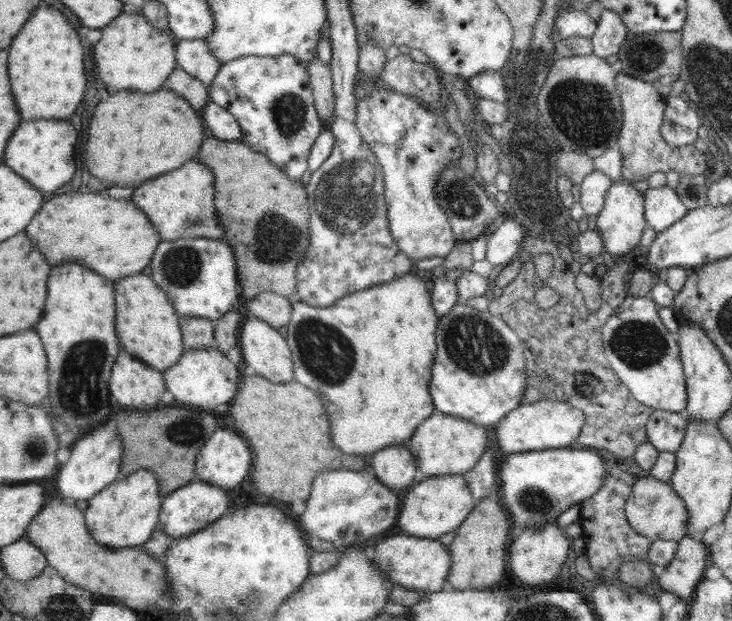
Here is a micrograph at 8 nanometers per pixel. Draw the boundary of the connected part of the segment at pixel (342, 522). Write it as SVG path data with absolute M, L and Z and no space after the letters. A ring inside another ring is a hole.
M368 468L362 471L320 472L314 478L310 498L306 500L306 510L300 514L297 523L312 542L314 538L334 544L337 541L342 541L342 544L366 542L373 536L384 533L396 522L396 514L399 513L396 493L380 483ZM380 510L386 512L382 521L375 518L376 512Z

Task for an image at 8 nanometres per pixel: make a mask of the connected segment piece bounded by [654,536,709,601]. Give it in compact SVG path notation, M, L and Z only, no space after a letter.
M684 536L677 546L676 556L670 561L670 565L666 566L663 574L655 577L655 582L658 586L672 594L676 594L678 599L682 601L688 600L698 584L704 578L705 569L709 565L708 543L705 541L694 540L692 536Z

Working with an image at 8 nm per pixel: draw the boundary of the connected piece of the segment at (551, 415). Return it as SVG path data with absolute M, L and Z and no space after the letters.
M550 398L538 402L523 402L514 410L504 415L496 424L496 444L504 455L523 453L546 448L564 448L573 446L584 426L584 413L580 408L570 406L566 402Z

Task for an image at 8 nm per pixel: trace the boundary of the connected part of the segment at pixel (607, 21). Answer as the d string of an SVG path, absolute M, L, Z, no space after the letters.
M607 9L604 10L598 20L598 28L591 38L593 54L604 60L617 54L628 34L629 31L622 23L620 15Z

